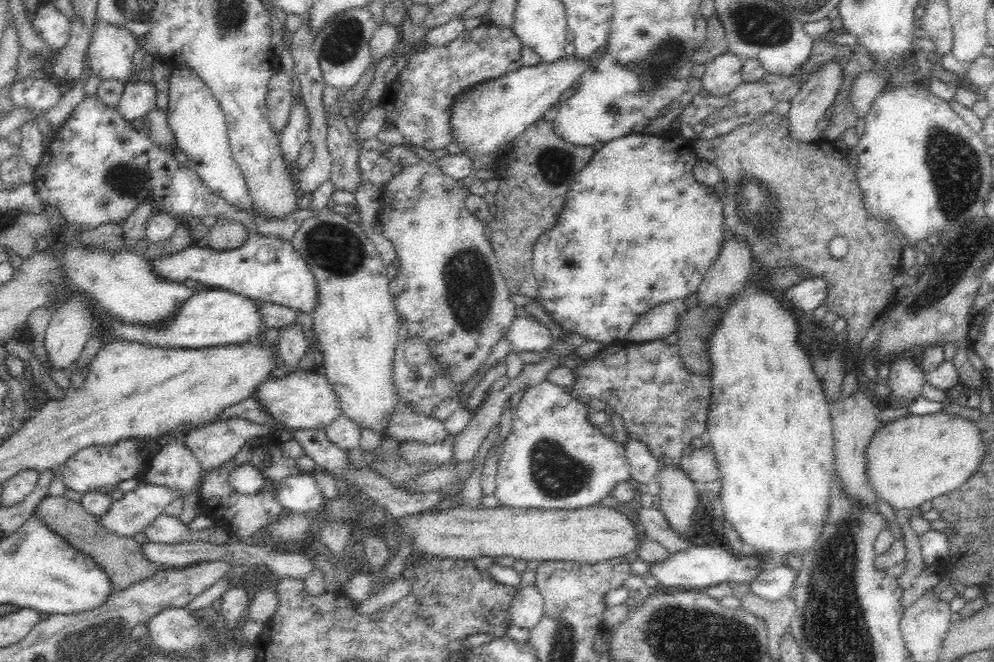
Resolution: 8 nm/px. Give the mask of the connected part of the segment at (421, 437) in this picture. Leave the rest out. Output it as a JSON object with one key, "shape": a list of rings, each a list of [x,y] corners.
{"shape":[[[399,407],[384,419],[384,434],[387,438],[394,439],[396,444],[408,441],[436,444],[442,442],[449,434],[442,421],[428,418],[404,407]]]}

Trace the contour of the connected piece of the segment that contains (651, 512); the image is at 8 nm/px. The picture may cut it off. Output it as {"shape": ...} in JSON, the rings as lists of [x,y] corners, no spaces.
{"shape":[[[639,507],[638,520],[639,528],[645,532],[645,536],[664,546],[670,553],[686,552],[692,548],[690,540],[671,529],[660,509]]]}

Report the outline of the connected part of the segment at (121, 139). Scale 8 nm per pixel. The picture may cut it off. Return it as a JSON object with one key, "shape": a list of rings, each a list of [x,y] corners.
{"shape":[[[85,96],[58,128],[54,140],[45,147],[41,161],[35,167],[33,183],[42,204],[58,208],[58,212],[63,216],[65,231],[67,225],[64,224],[67,222],[79,226],[82,230],[96,228],[101,224],[122,223],[139,204],[151,198],[155,212],[169,212],[181,221],[191,216],[198,216],[200,219],[217,216],[221,220],[235,220],[243,224],[249,234],[256,233],[254,222],[257,217],[216,196],[191,166],[182,165],[172,151],[168,148],[162,149],[154,143],[148,131],[136,130],[130,121],[120,116],[117,107],[108,107],[97,96]]]}

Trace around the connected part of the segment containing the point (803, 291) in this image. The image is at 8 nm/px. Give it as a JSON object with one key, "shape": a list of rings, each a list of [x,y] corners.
{"shape":[[[804,279],[784,292],[784,300],[804,313],[811,313],[823,304],[828,296],[826,279]]]}

